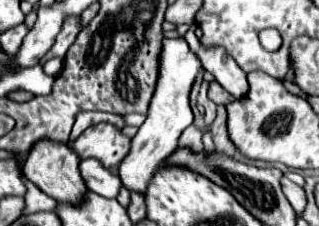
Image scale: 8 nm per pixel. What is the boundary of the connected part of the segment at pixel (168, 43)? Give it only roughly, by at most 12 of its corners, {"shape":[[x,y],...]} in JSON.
{"shape":[[183,38],[163,40],[147,120],[117,168],[145,194],[193,124],[201,62]]}

